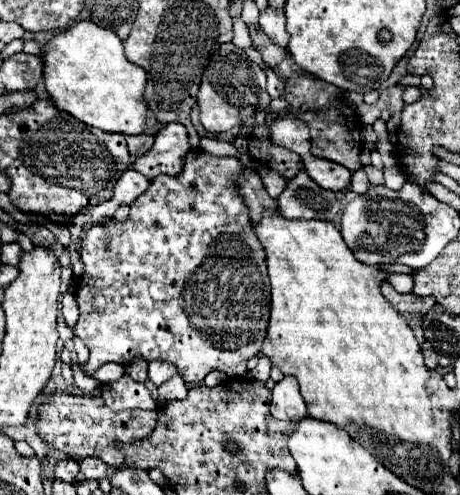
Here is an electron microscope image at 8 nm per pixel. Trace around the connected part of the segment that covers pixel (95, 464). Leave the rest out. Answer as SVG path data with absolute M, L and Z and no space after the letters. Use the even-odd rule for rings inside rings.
M85 457L85 459L81 459L81 463L79 463L79 467L81 467L81 473L85 475L85 479L103 479L105 475L107 475L107 465L101 461L101 459L97 459L97 457Z

